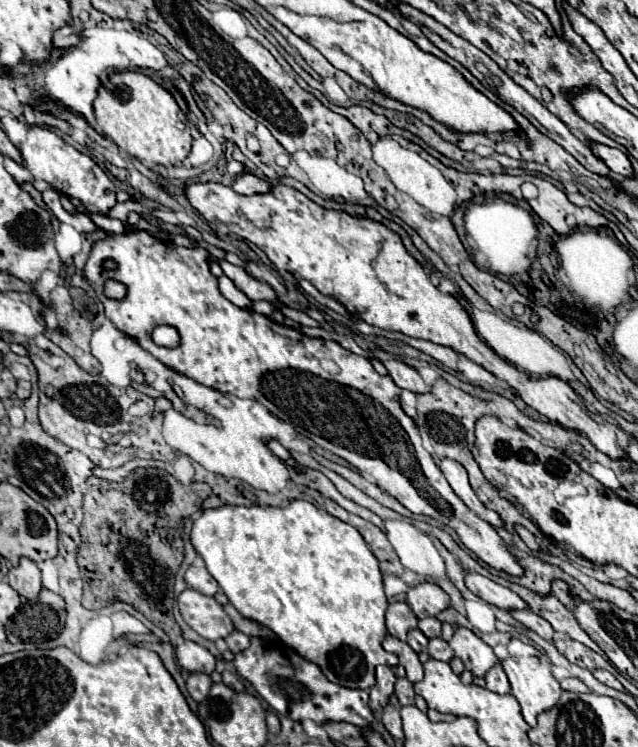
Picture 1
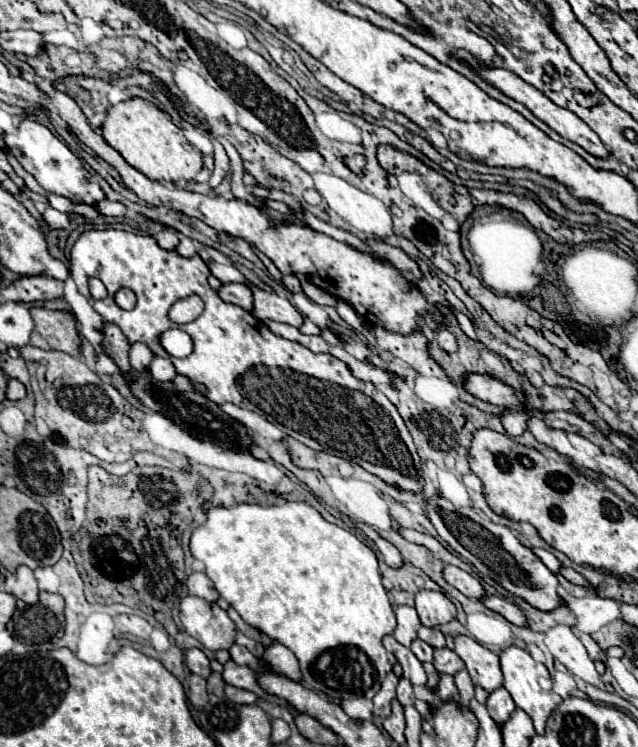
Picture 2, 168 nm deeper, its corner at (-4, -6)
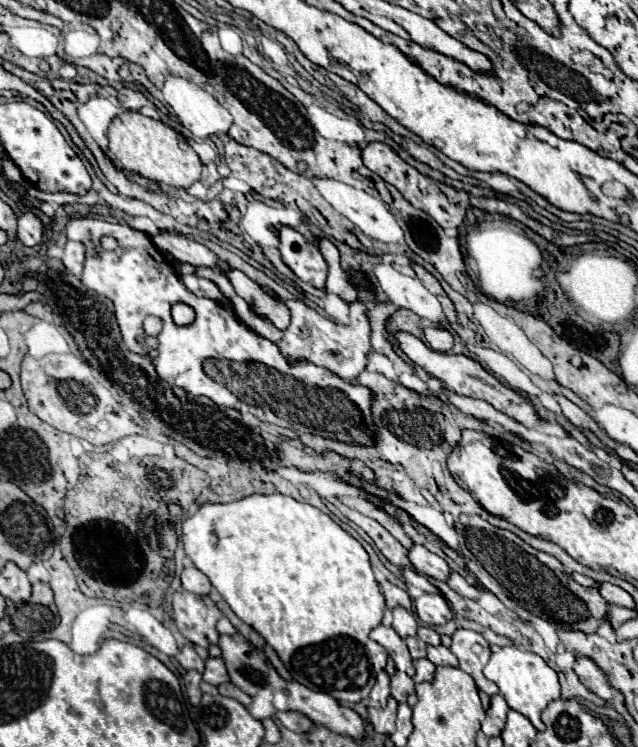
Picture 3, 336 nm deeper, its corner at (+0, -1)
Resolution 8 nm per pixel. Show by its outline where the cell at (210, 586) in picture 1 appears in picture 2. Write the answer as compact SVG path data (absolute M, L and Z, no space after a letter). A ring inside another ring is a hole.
M192 573L192 575L188 577L186 585L188 585L190 595L202 597L202 599L206 599L206 601L210 601L210 603L214 603L214 601L220 597L218 591L214 589L214 583L206 577L206 573Z

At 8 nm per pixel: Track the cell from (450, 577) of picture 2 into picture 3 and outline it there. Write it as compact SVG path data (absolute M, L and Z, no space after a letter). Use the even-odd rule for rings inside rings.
M424 546L410 548L408 556L410 556L410 562L412 562L412 566L414 566L416 572L420 572L424 576L432 576L432 578L442 580L442 582L446 582L450 578L452 570L446 564L446 560L440 558L438 554L434 554L434 552L426 550Z

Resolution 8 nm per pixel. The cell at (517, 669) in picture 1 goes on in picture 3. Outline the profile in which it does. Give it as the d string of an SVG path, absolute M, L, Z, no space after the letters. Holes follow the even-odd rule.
M506 646L506 648L494 648L490 662L484 668L484 676L500 688L500 694L506 698L508 706L516 712L522 712L536 730L542 730L544 724L540 720L542 710L556 698L560 698L560 682L556 672L538 656L526 650L520 650L516 646Z

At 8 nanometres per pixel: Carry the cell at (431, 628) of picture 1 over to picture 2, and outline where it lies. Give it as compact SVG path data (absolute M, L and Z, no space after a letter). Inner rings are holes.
M420 627L418 629L418 637L428 643L430 647L444 647L444 635L438 629L430 629L430 627Z

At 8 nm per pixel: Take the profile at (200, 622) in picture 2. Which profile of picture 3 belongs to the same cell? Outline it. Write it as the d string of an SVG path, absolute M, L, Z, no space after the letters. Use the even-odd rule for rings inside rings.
M178 590L172 598L172 608L176 626L192 644L204 648L218 644L220 634L216 622L222 618L222 612L208 596Z

